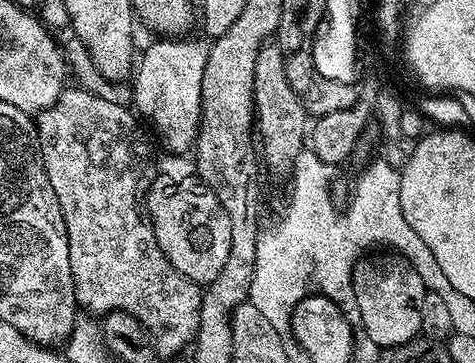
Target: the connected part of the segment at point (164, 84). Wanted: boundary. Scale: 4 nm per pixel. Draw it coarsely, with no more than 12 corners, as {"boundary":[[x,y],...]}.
{"boundary":[[161,37],[131,76],[136,114],[173,155],[201,129],[209,43]]}

